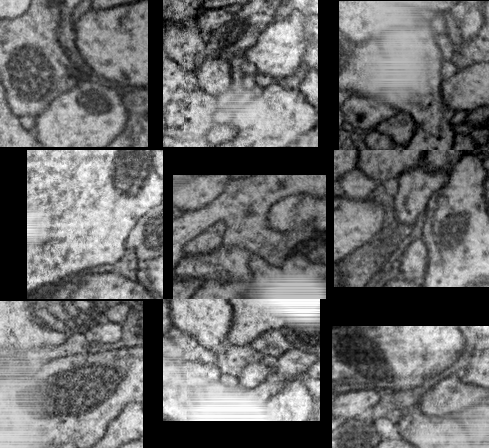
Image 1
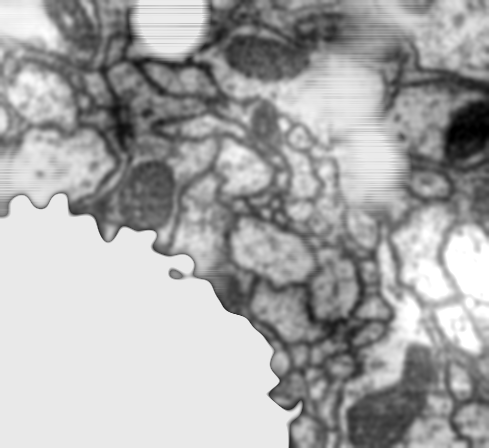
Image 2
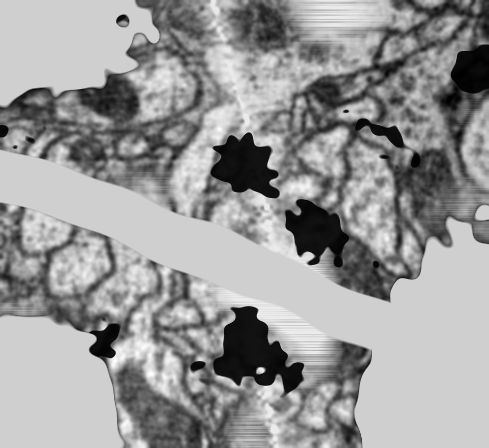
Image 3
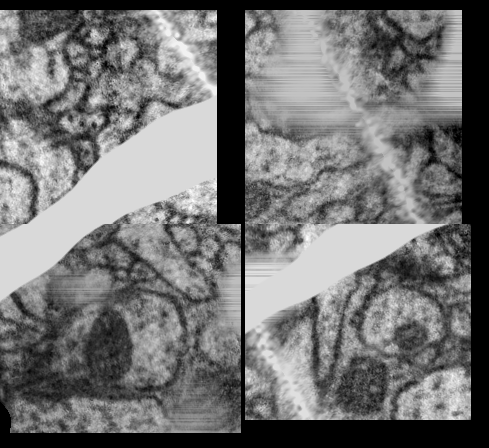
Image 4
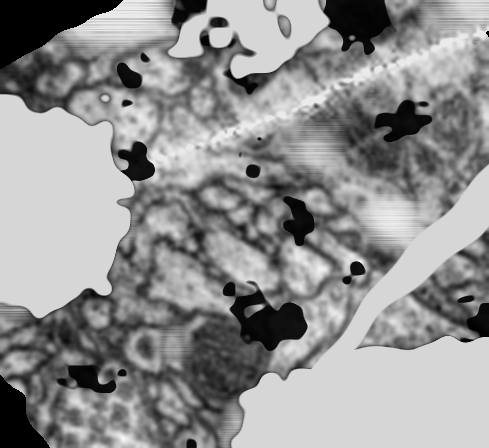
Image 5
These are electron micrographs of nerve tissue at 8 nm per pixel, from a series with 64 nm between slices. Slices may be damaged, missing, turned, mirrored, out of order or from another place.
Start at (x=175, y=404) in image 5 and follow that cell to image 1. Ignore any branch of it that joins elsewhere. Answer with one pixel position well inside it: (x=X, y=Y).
(x=360, y=113)

